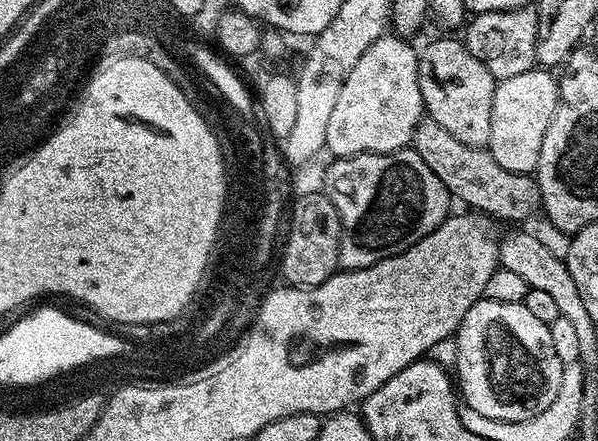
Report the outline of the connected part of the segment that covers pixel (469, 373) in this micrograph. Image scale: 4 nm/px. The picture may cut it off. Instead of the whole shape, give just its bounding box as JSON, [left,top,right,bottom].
[454,299,564,421]

